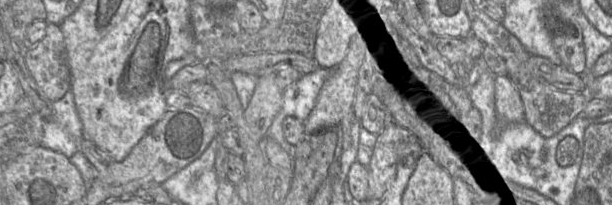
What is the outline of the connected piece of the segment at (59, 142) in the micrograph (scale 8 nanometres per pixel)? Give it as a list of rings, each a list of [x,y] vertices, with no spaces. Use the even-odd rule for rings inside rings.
[[[68,91],[62,98],[52,101],[51,114],[44,117],[42,145],[50,150],[60,152],[71,158],[79,150],[79,141],[83,136],[82,123],[76,110],[74,95]]]

